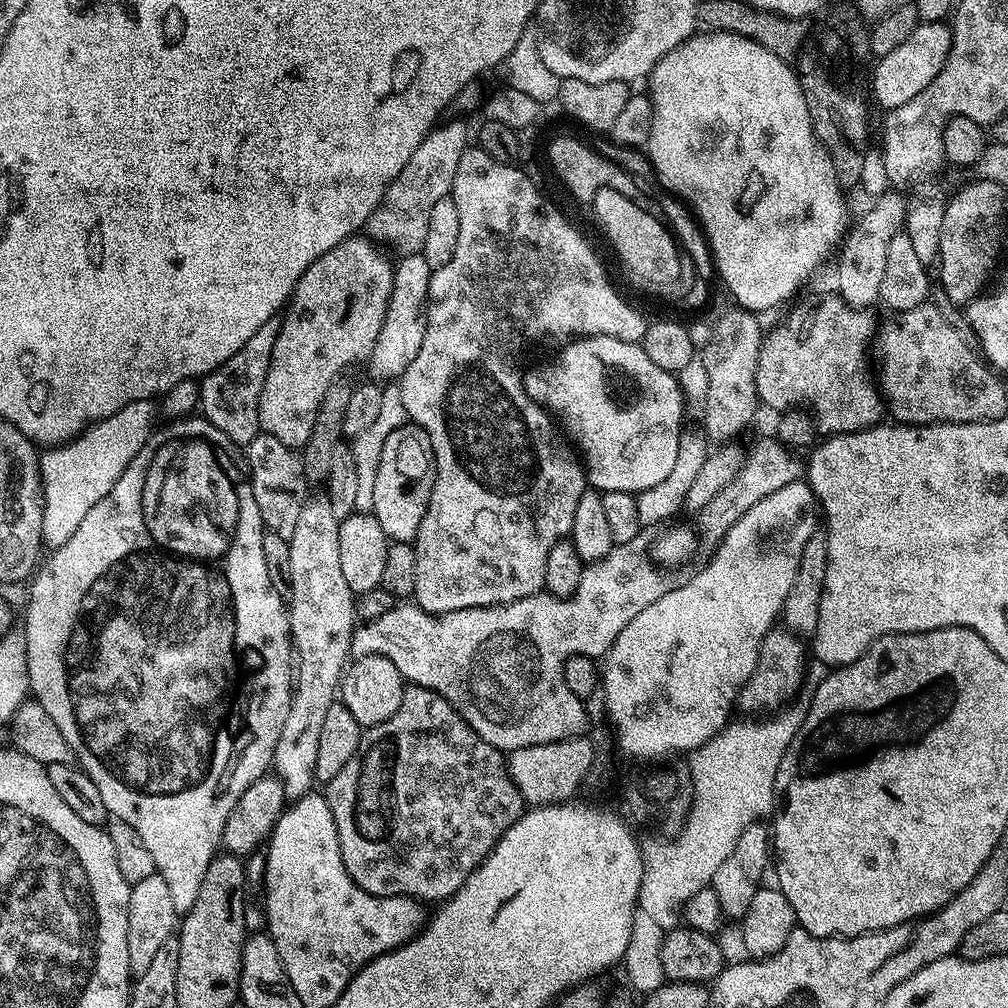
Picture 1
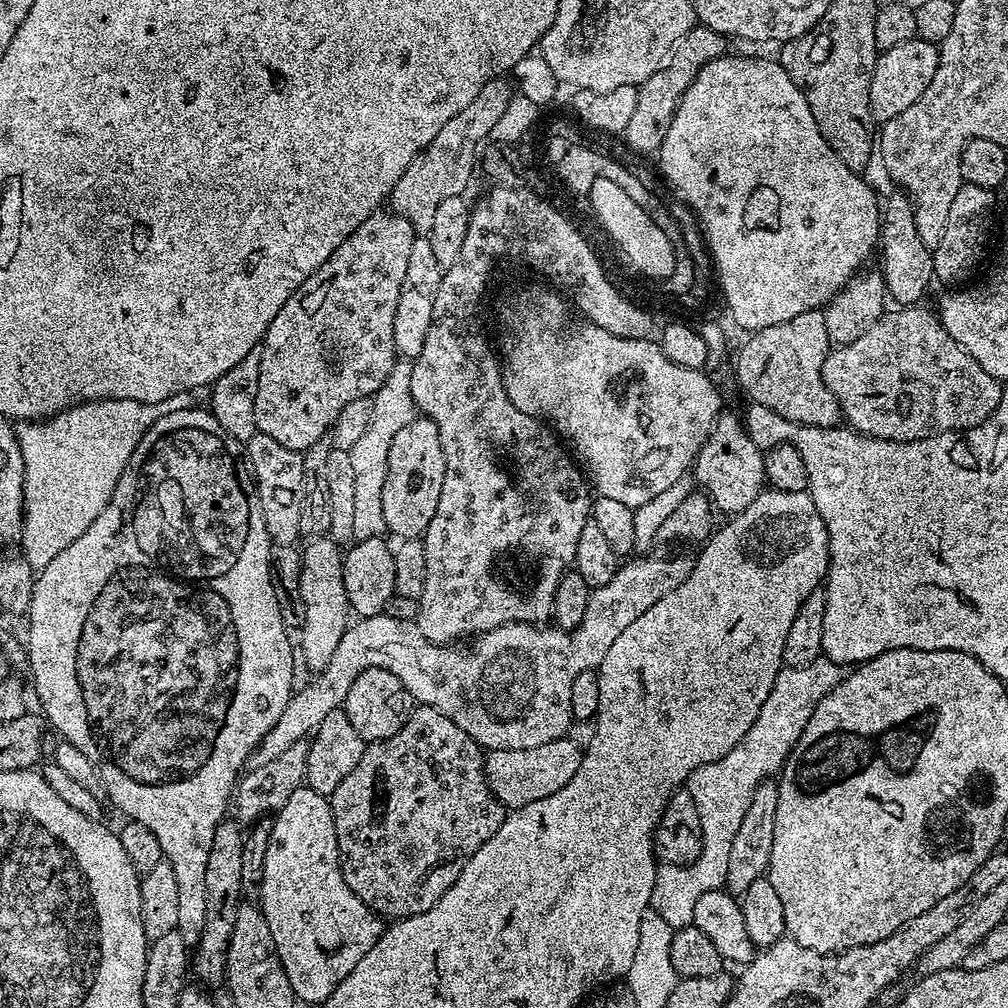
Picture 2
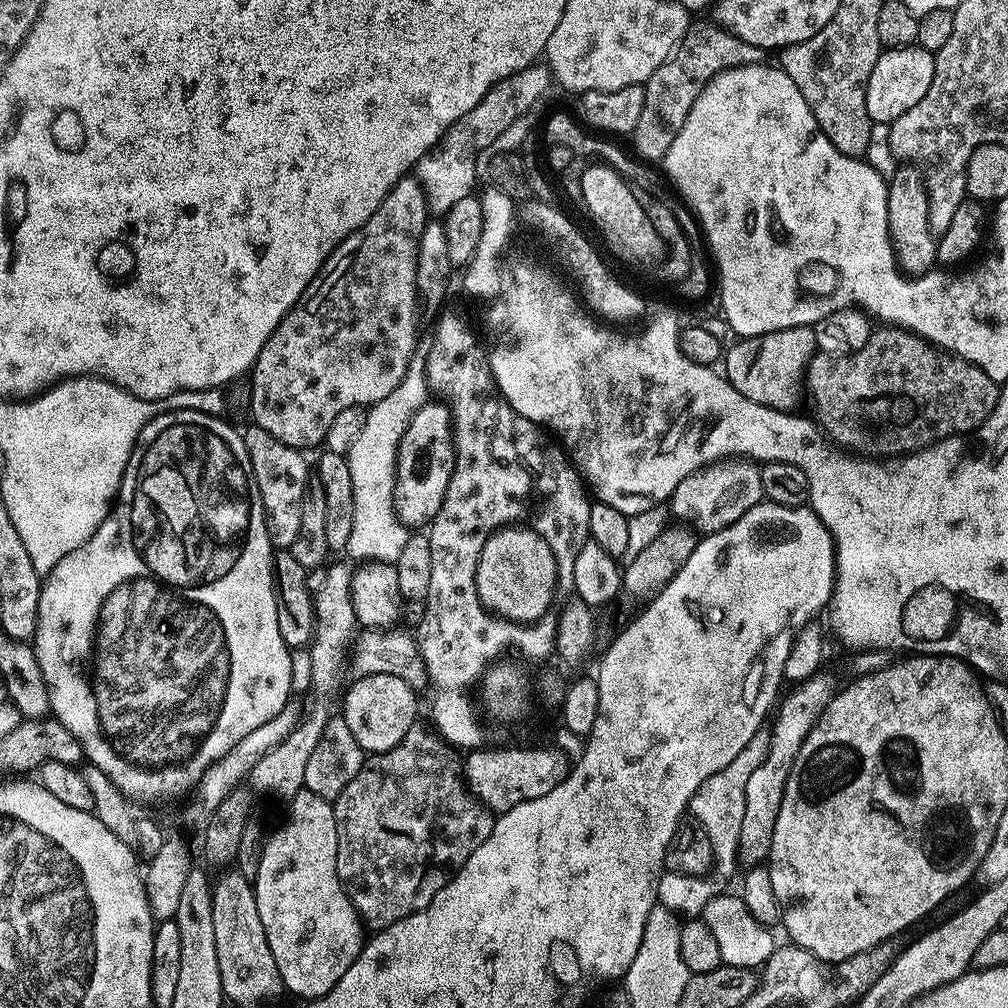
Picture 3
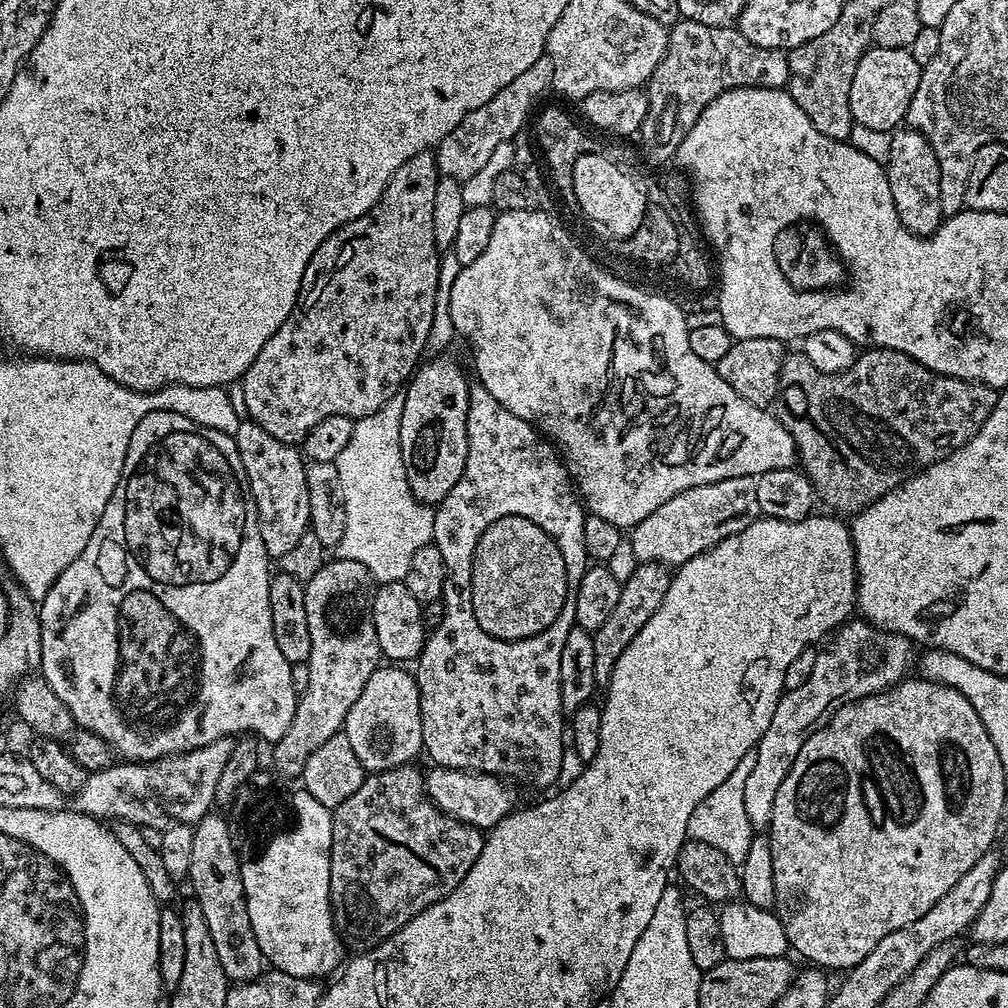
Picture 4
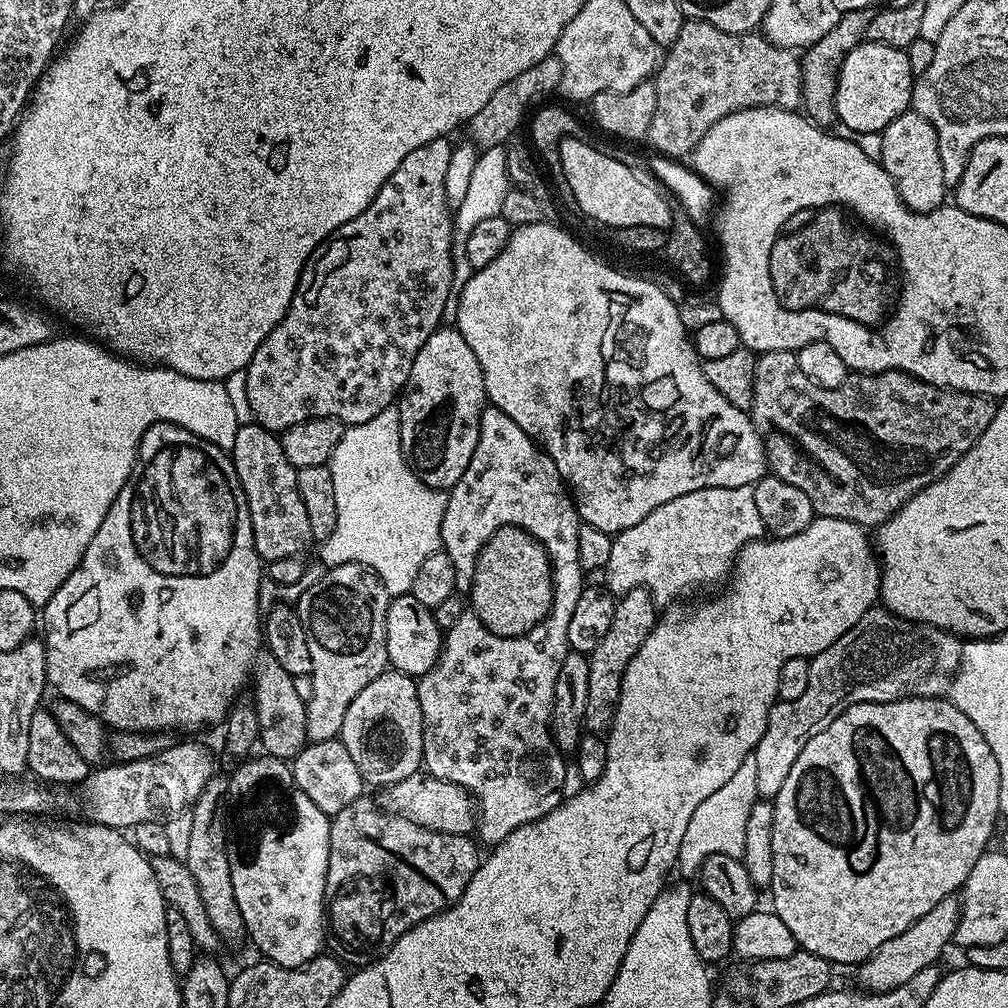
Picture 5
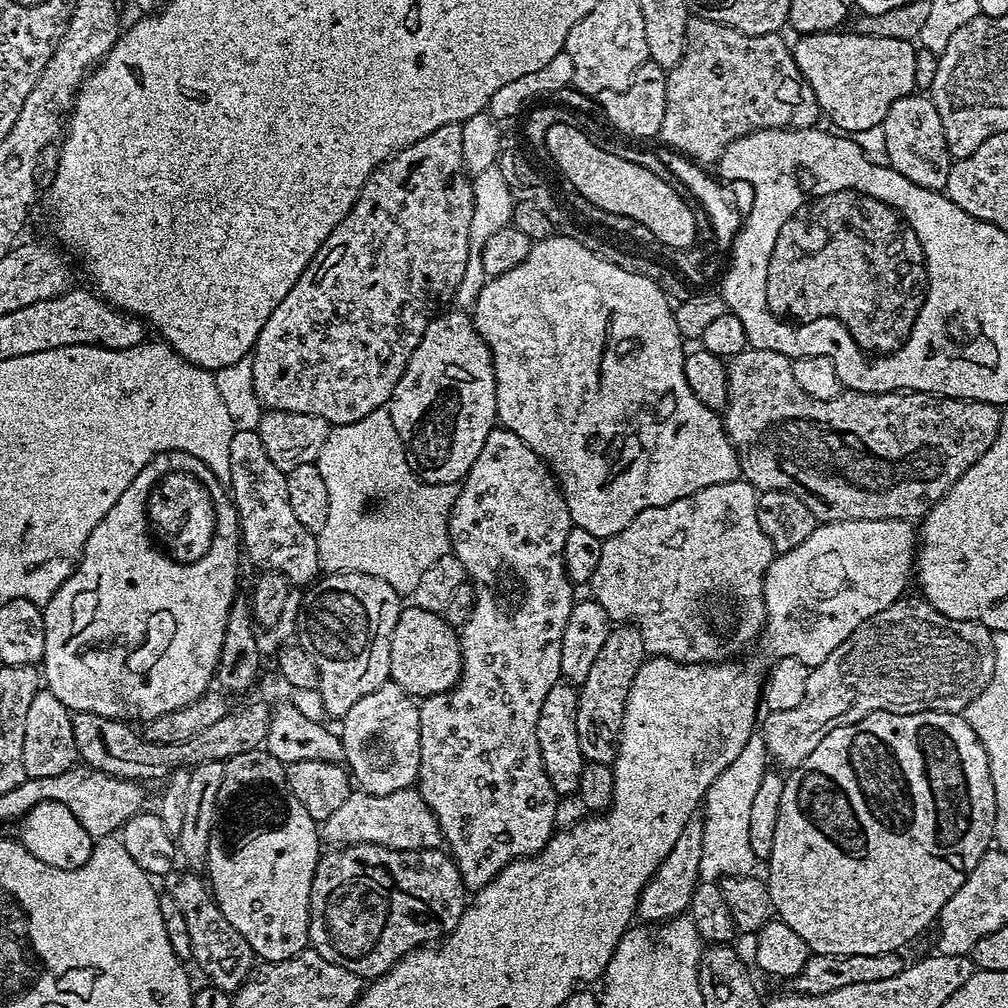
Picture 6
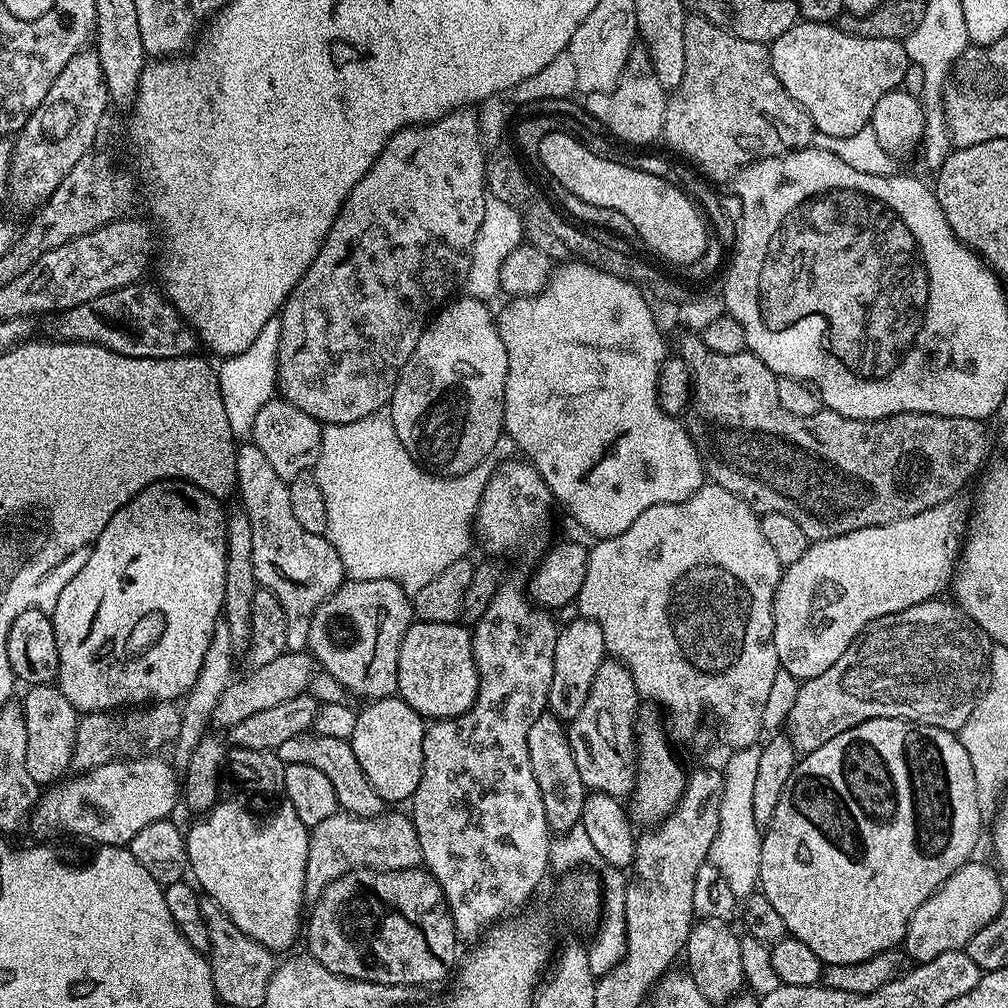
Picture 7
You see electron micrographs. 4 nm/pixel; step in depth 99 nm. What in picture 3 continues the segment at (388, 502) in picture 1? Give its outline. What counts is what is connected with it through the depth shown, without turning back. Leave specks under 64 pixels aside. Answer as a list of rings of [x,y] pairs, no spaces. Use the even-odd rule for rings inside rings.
[[[444,402],[424,404],[414,414],[414,418],[410,418],[410,426],[406,426],[404,436],[400,440],[400,449],[396,455],[396,512],[399,513],[400,520],[404,524],[409,526],[431,525],[442,506],[442,498],[448,489],[455,465],[456,442],[452,430],[452,409]]]

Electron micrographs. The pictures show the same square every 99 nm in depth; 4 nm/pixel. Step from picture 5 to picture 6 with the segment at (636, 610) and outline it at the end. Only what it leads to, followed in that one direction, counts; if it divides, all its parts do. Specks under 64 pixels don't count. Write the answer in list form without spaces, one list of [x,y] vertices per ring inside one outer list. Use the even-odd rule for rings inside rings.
[[[631,626],[613,627],[608,633],[606,642],[602,642],[602,650],[598,650],[598,658],[594,658],[594,663],[590,665],[590,674],[586,674],[583,684],[578,688],[578,710],[576,711],[578,746],[582,746],[582,754],[587,763],[611,765],[615,761],[616,746],[622,730],[622,714],[626,710],[626,698],[630,694],[634,674],[638,674],[645,659],[644,643],[637,628]]]

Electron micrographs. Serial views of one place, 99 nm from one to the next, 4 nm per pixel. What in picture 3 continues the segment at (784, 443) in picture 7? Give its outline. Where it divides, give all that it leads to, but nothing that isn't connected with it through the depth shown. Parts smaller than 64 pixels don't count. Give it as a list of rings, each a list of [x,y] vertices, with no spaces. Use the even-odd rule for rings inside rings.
[[[895,326],[877,327],[862,350],[839,362],[823,354],[813,355],[806,369],[806,392],[816,403],[818,422],[825,435],[836,440],[844,432],[844,440],[848,440],[845,449],[853,450],[860,444],[860,453],[863,448],[872,448],[872,458],[900,458],[910,452],[931,448],[939,440],[975,433],[996,407],[1000,387],[978,366],[941,354],[919,336]]]

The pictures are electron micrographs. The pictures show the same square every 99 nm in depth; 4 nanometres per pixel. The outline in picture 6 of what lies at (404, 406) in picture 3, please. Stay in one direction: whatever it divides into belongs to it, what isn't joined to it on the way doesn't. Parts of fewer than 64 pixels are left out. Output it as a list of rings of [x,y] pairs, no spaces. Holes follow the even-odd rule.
[[[387,407],[366,414],[353,424],[338,424],[329,431],[326,446],[318,454],[315,466],[326,482],[330,494],[330,518],[316,537],[318,558],[325,573],[361,572],[382,578],[401,594],[410,594],[422,573],[434,566],[438,558],[449,555],[448,515],[456,501],[455,484],[425,484],[414,471],[404,451],[398,430],[392,428],[392,415]]]

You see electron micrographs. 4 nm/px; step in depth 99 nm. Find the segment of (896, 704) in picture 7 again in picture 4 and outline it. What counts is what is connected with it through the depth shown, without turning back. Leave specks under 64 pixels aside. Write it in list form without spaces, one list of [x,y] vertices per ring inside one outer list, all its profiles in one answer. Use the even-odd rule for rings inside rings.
[[[860,618],[845,623],[831,640],[832,645],[817,655],[810,678],[781,696],[774,718],[770,718],[770,726],[766,726],[766,734],[762,734],[754,749],[754,770],[746,777],[744,789],[746,818],[750,818],[753,830],[764,830],[771,825],[774,798],[778,798],[778,789],[786,782],[786,774],[790,774],[794,758],[798,758],[798,750],[802,750],[806,738],[822,730],[842,706],[899,684],[911,673],[908,672],[911,668],[913,671],[918,660],[917,645],[911,640],[897,632],[883,632]]]

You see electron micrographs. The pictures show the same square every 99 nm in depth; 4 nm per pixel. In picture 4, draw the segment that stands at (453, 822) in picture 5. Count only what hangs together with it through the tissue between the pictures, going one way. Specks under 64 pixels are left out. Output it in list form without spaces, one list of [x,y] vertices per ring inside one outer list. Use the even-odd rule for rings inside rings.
[[[433,767],[424,777],[426,795],[445,816],[452,816],[464,824],[490,830],[517,807],[516,792],[507,779],[490,772],[473,772],[462,768]]]

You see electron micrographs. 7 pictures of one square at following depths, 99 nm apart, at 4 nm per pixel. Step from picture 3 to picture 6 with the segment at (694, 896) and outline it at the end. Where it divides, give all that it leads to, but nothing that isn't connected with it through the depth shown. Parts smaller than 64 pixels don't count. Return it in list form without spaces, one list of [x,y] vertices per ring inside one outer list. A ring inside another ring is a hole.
[[[754,734],[742,746],[738,756],[714,778],[702,801],[702,856],[700,880],[719,882],[726,876],[747,876],[758,864],[754,850],[750,850],[750,805],[754,793],[769,767],[770,757],[764,746],[764,737]]]

